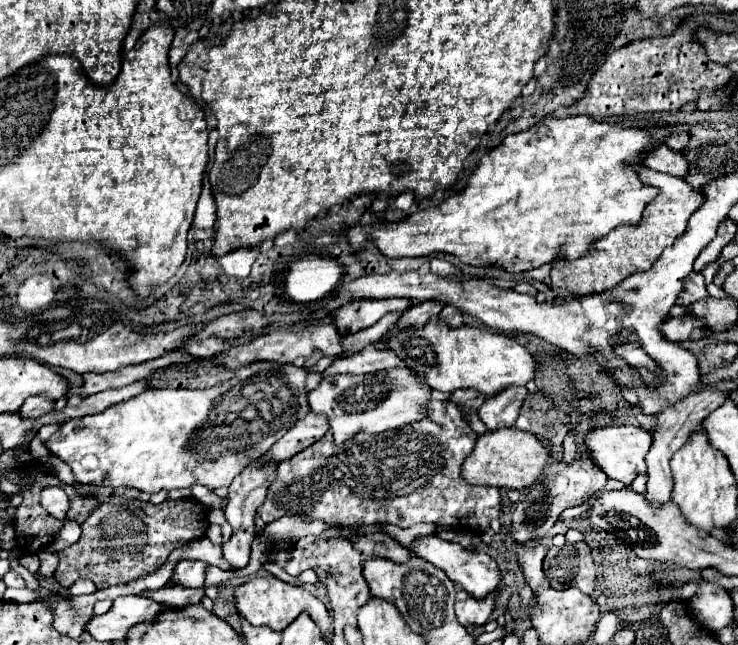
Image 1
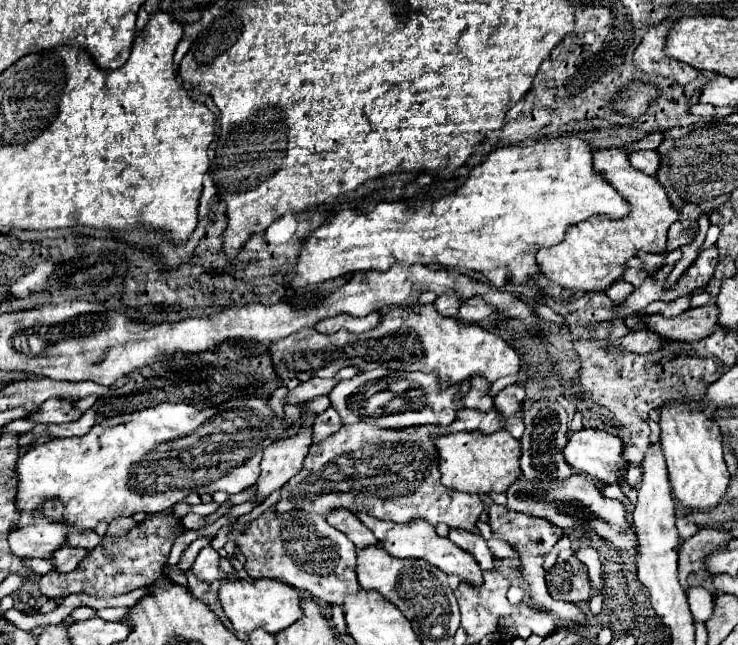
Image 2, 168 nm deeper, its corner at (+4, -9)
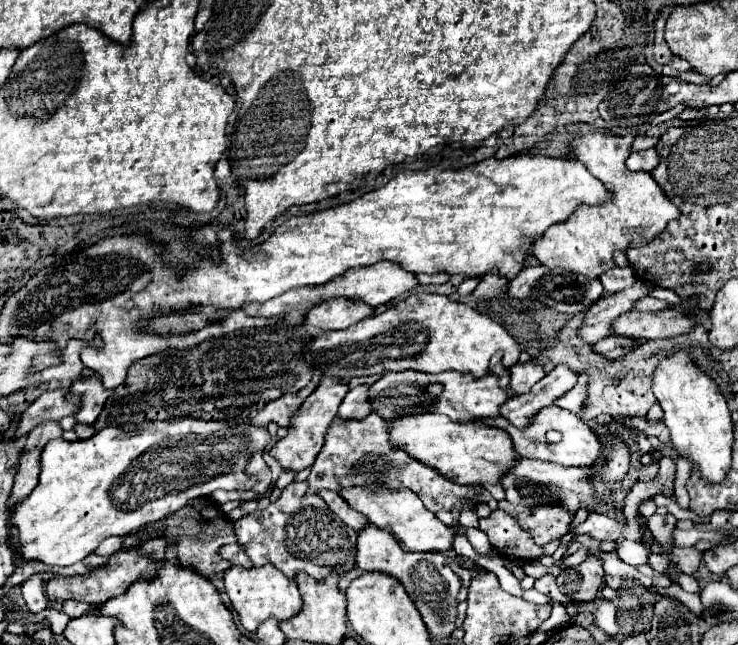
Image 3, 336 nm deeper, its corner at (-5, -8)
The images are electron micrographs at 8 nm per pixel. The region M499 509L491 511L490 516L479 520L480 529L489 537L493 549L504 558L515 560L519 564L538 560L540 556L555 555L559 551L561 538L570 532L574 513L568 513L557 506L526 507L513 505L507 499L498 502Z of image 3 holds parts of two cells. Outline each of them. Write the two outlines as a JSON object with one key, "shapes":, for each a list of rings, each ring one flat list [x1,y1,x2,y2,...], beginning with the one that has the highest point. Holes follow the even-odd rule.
{"shapes":[[[507,499,498,502,499,509,516,519,518,526,531,535,536,545,547,545,570,532,574,513,557,506,526,507,513,505]],[[503,510,491,511,490,516,479,522,479,528,489,537,492,548,504,558,510,558,519,564,538,560,543,554,555,555,555,550,560,550,559,539,547,545,536,545,531,535,518,526,516,519]]]}

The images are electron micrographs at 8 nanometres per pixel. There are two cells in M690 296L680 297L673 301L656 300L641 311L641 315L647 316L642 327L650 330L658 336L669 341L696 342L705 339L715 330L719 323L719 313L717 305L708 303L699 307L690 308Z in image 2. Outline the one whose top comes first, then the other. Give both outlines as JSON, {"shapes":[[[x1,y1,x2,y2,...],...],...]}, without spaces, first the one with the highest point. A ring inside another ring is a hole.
{"shapes":[[[685,296,673,301,656,300,644,308,641,311,641,315,650,316,660,314,666,318,677,317,677,315,690,308,690,298,690,296]],[[708,303,688,308,677,317,666,318,660,314,647,316,642,327,669,341,696,342,705,339,719,323,717,305]]]}

